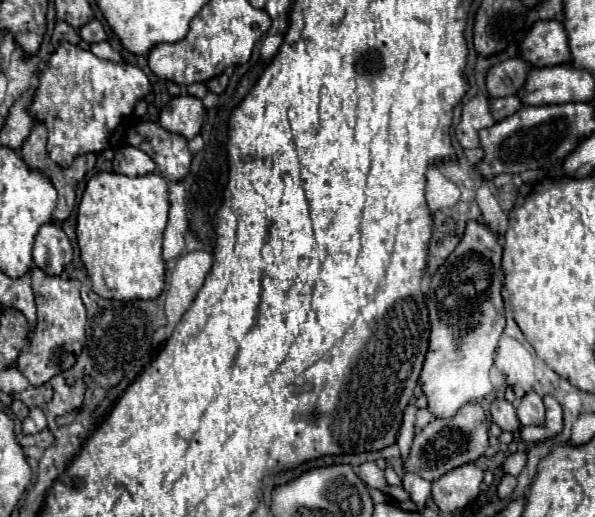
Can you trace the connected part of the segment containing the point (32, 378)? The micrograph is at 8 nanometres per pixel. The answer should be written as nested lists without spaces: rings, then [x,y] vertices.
[[[32,268],[32,290],[36,296],[36,308],[38,308],[38,326],[30,338],[28,350],[24,350],[16,366],[18,370],[28,378],[32,386],[46,384],[52,376],[66,372],[74,366],[76,358],[82,352],[84,340],[86,340],[86,308],[80,298],[80,282],[60,276],[50,276],[40,268]]]

